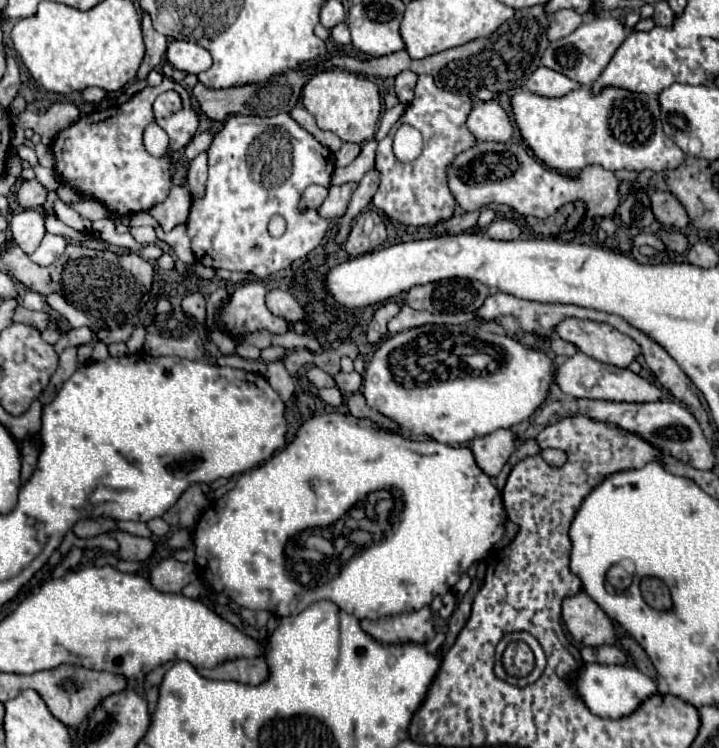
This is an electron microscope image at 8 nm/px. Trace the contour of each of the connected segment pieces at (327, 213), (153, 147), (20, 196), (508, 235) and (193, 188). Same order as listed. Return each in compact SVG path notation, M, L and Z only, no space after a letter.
M355 182L343 184L343 186L331 186L329 188L329 196L325 198L325 202L317 208L319 216L325 220L333 220L333 218L341 218L347 210L347 204L351 200L353 190L357 188Z
M155 122L147 126L147 130L145 130L145 146L147 146L149 154L161 158L161 156L166 152L168 144L169 137L165 130L161 130Z
M27 180L17 190L17 200L23 208L37 208L43 206L47 200L45 188L37 180Z
M495 220L489 224L487 228L487 234L493 238L493 240L515 240L519 238L521 230L515 222L511 220Z
M203 152L191 162L191 168L189 168L189 174L187 174L187 184L189 184L187 188L189 188L193 198L203 196L205 182L207 182L207 154Z

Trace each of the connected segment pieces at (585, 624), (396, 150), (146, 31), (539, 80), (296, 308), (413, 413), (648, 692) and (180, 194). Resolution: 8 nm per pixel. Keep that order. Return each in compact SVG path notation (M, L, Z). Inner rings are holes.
M577 592L563 600L563 622L575 642L585 646L617 644L617 634L609 616L585 594Z
M403 124L393 140L393 154L401 160L401 162L411 162L415 158L419 158L423 152L423 140L421 140L421 132L415 130L413 126Z
M143 14L141 28L143 28L143 40L145 40L145 58L143 58L141 68L137 72L139 80L143 80L155 66L161 64L165 50L167 50L167 38L153 28L151 18L147 14Z
M537 68L531 78L525 82L525 88L529 92L535 92L539 96L547 96L547 98L559 98L559 96L565 96L573 90L579 88L577 82L569 80L567 76L559 74L559 72L553 72L549 68Z
M271 290L267 294L267 308L275 316L287 320L291 326L297 324L297 322L303 322L303 324L309 322L309 318L307 318L305 310L301 308L301 304L285 290Z
M475 324L461 326L419 326L385 340L365 370L363 396L367 406L407 428L417 438L441 444L465 444L499 428L511 428L527 420L547 398L547 388L555 380L551 358L539 350L525 350L509 336L493 334ZM471 348L479 348L471 356Z
M587 664L579 670L579 676L575 676L575 680L571 680L571 684L575 684L575 692L579 692L579 698L583 700L583 704L587 704L587 708L591 708L591 712L595 712L595 716L603 716L603 718L629 716L631 712L635 712L639 708L639 704L645 698L649 698L657 692L655 682L633 666Z
M171 184L167 200L163 204L157 204L155 208L151 208L149 214L163 226L165 232L171 232L175 224L183 224L187 220L189 208L191 208L189 192Z

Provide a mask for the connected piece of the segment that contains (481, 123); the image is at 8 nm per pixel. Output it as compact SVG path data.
M497 100L475 102L467 116L467 128L477 142L509 142L513 126Z

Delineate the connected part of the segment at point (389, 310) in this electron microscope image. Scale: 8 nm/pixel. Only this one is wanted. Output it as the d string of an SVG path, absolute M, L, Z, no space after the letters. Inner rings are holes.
M383 304L371 318L369 328L367 328L367 340L371 344L377 344L379 340L383 340L387 336L387 322L399 312L399 304Z

